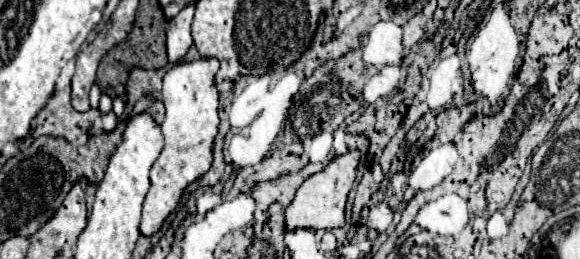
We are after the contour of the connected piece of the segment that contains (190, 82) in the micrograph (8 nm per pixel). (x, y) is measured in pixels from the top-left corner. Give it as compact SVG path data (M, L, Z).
M200 58L196 62L180 62L172 66L164 76L162 104L166 116L162 122L164 148L156 158L150 172L150 192L144 200L140 234L154 236L170 212L176 210L184 190L202 178L212 166L212 146L218 134L218 88L214 86L214 76L218 72L218 62L214 58Z

